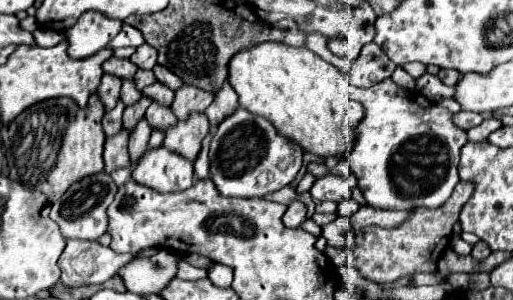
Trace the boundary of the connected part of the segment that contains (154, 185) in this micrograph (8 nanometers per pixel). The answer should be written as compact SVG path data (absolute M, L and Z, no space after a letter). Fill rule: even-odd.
M160 146L144 152L132 170L132 178L158 192L178 192L194 184L194 168L184 156Z

